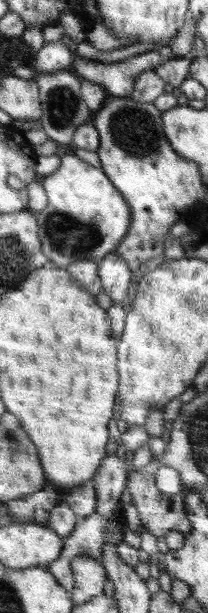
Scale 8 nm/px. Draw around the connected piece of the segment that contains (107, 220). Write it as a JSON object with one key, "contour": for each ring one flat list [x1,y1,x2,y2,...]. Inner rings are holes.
{"contour":[[60,152,61,163,59,168,44,178,42,186,47,194,48,204,41,210,36,218,39,219,39,236,44,244,44,254,52,258,58,266,70,266,74,262,92,259,97,264,104,257,114,252,120,241,128,234,131,228,132,212,127,199,120,190,116,190,114,183,106,177,100,168,94,168,86,162,82,162,75,154,63,154]]}

